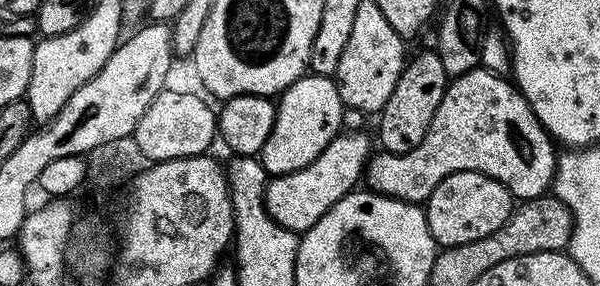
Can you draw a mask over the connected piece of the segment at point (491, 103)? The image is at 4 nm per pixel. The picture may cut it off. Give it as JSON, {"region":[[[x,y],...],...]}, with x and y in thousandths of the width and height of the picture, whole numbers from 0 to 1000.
{"region":[[[807,238],[787,245],[778,259],[765,259],[743,301],[738,350],[728,371],[725,406],[705,490],[695,507],[700,524],[705,524],[715,573],[708,580],[708,601],[698,608],[702,629],[685,629],[685,636],[698,636],[698,650],[672,643],[668,657],[668,629],[665,629],[665,664],[662,664],[665,531],[658,531],[658,692],[675,685],[675,706],[682,706],[682,685],[702,685],[702,713],[705,713],[705,685],[717,692],[740,622],[773,594],[798,601],[805,615],[823,622],[827,636],[848,661],[857,696],[900,692],[920,654],[928,601],[932,538],[930,528],[922,528],[922,510],[925,514],[923,486],[917,483],[913,462],[905,451],[885,364],[878,364],[875,339],[847,269],[823,259]]]}

